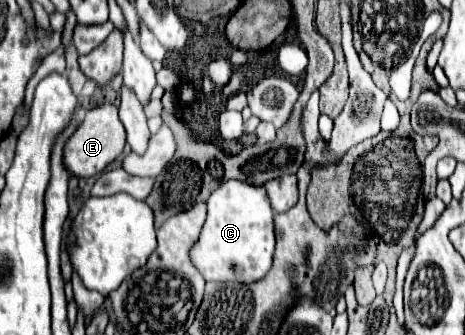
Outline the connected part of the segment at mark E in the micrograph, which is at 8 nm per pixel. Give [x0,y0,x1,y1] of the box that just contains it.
[62,103,126,177]

